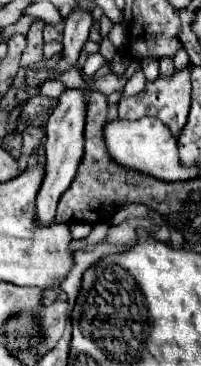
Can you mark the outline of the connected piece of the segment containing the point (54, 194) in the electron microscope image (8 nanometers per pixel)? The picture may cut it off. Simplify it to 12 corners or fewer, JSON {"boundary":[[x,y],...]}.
{"boundary":[[116,74],[66,88],[46,124],[36,218],[54,222],[84,154],[84,94],[126,86]]}

